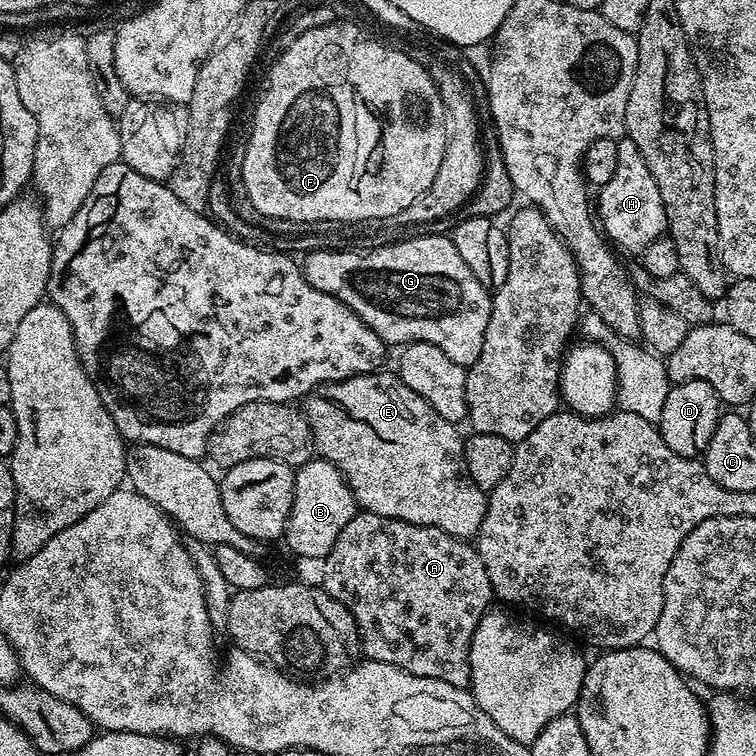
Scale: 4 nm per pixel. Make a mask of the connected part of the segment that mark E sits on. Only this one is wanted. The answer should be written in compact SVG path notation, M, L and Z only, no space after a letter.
M377 370L367 372L361 376L351 376L345 380L338 380L331 384L325 384L315 394L309 395L303 401L302 411L308 417L308 424L312 428L312 442L314 452L319 459L328 460L334 466L338 466L338 470L344 475L348 485L352 488L352 493L356 495L357 505L363 511L373 512L379 516L385 516L391 520L405 520L411 524L418 526L430 526L442 530L446 534L456 536L459 540L468 540L475 537L482 526L482 518L486 518L486 510L488 509L488 497L484 491L474 482L474 478L470 478L470 474L466 470L466 462L464 461L464 442L465 437L460 436L460 428L451 424L446 418L442 418L442 414L438 414L426 402L426 398L422 398L418 394L414 394L410 390L410 386L406 386L406 382L402 382L399 375L388 373L388 370Z

